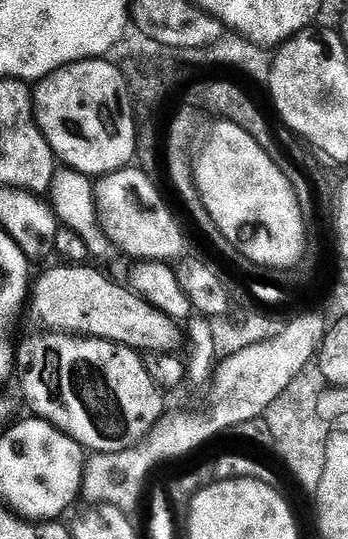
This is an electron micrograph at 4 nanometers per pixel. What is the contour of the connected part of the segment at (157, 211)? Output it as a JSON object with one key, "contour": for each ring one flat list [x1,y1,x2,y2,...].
{"contour":[[138,166,120,168,95,181,96,208,100,211,104,232,113,247,137,261,173,263,186,255,186,238,176,228,176,220,145,169]]}

